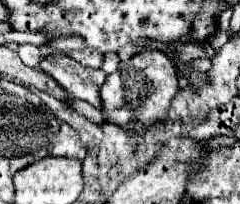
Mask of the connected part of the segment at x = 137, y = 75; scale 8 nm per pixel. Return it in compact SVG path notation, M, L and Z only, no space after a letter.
M145 50L131 60L121 62L119 68L111 76L107 76L105 84L99 88L101 112L107 124L141 134L157 124L167 122L167 112L177 90L179 86L175 64L159 50Z

